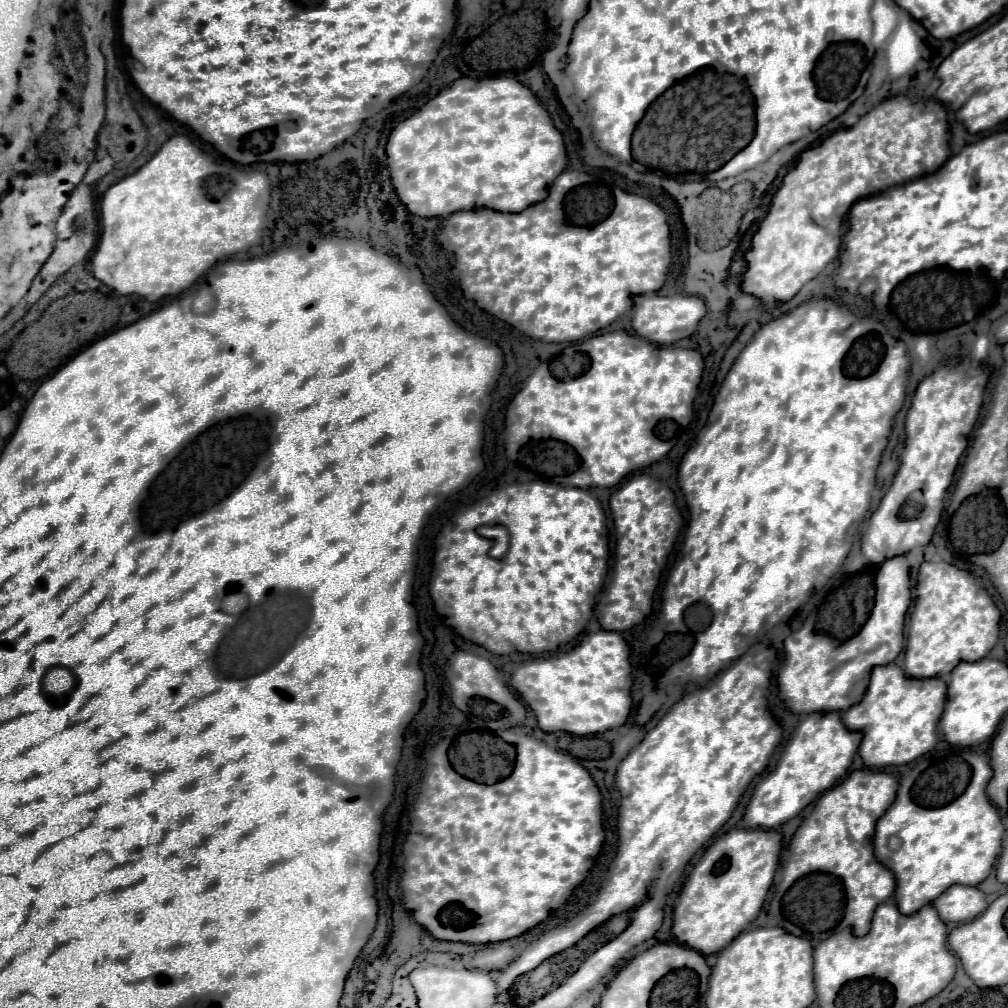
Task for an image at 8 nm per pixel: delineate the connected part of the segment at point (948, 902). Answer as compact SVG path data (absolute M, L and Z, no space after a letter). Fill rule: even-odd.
M955 884L953 888L945 890L933 902L933 906L943 922L969 922L987 908L987 902L981 890Z

